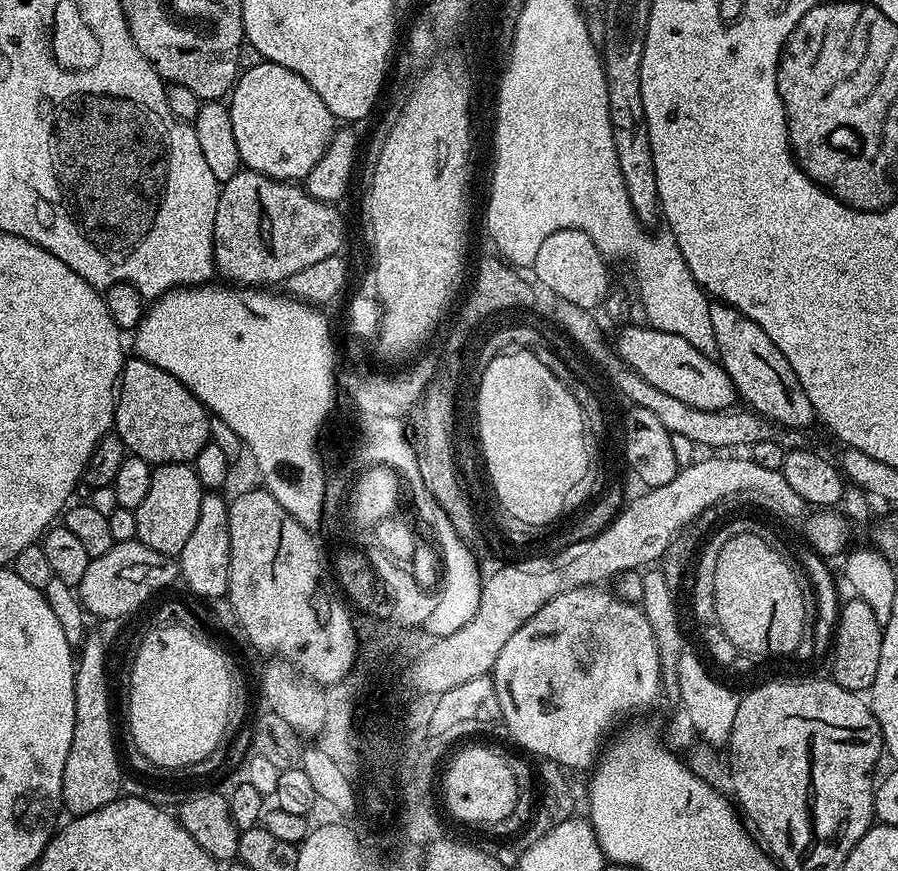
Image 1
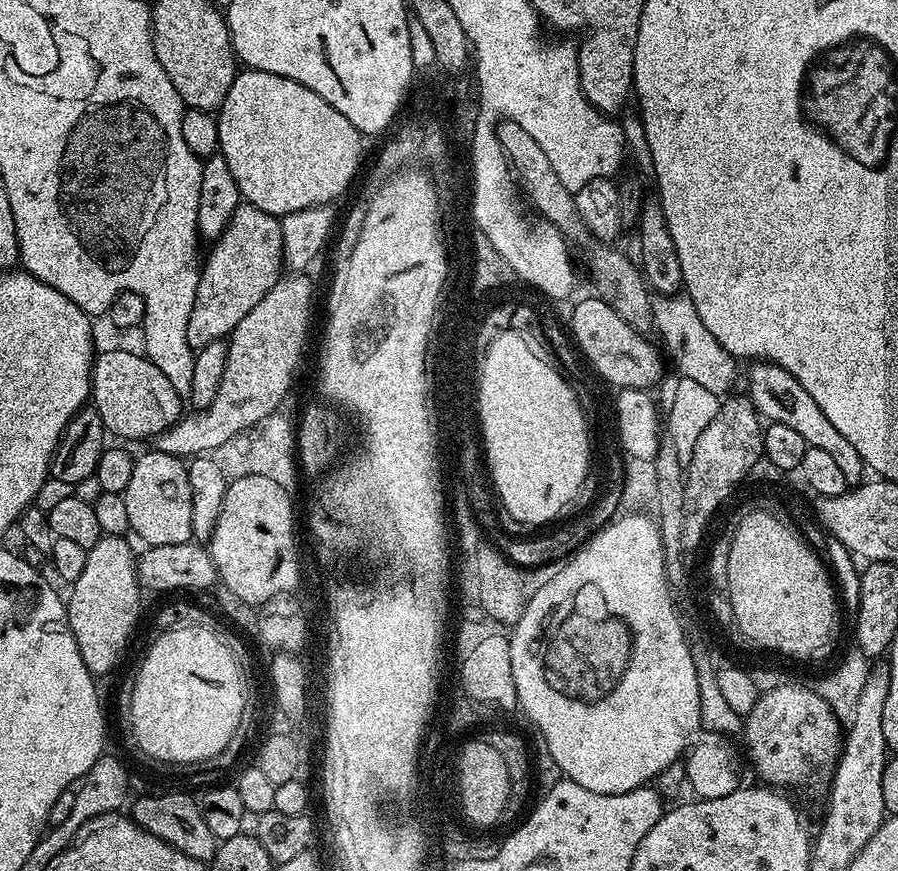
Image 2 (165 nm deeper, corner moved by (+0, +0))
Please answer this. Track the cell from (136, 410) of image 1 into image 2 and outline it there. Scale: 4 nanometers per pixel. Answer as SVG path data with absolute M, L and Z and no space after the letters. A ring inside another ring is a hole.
M112 348L93 359L90 400L105 429L124 440L151 441L182 416L182 397L170 386L170 378L162 374L159 363L124 348Z

